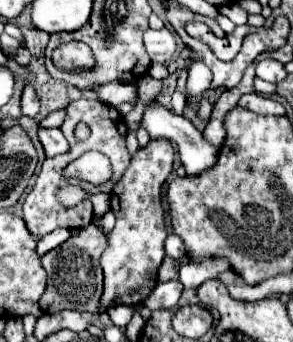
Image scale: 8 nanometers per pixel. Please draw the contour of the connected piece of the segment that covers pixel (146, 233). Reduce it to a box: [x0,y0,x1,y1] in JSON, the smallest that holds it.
[100,139,176,311]

